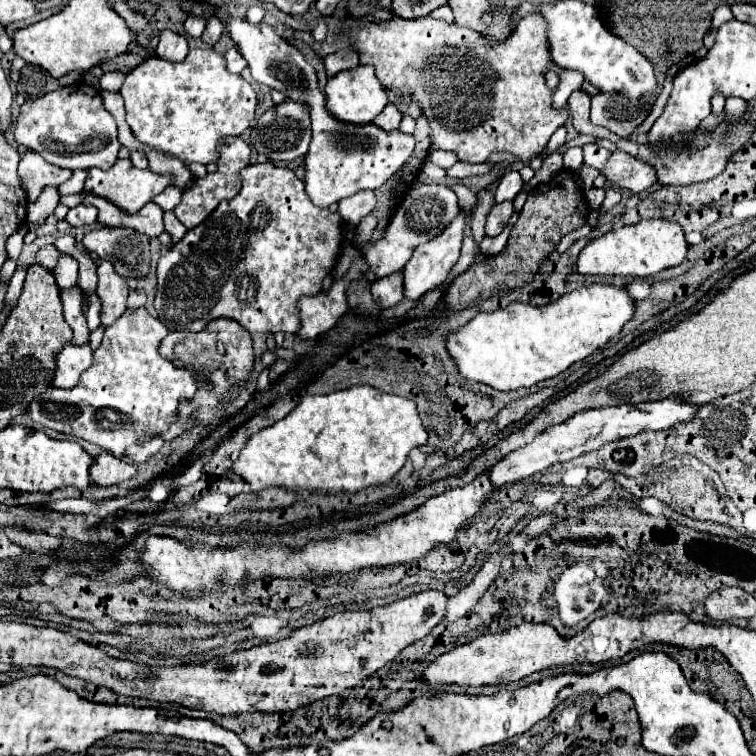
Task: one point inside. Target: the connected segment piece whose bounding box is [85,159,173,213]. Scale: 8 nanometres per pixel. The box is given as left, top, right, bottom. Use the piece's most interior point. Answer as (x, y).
(129, 188)

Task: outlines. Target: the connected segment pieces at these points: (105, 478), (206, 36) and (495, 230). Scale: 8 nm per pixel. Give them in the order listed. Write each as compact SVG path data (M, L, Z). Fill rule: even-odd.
M101 453L95 459L95 465L91 467L89 475L95 485L109 487L119 485L125 479L131 479L137 471L137 465L127 465L123 459L115 459L111 453Z
M209 19L207 27L205 27L203 35L201 35L201 41L207 43L207 45L215 45L221 39L221 33L223 33L223 25L217 19Z
M503 201L499 205L493 205L493 209L487 215L487 225L485 225L485 235L487 237L495 237L503 231L509 215L513 215L513 203L511 201Z

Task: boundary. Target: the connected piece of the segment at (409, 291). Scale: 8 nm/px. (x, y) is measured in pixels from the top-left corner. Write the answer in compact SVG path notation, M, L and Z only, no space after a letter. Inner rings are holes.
M463 211L455 217L455 221L433 241L423 243L415 249L413 257L409 259L409 263L403 269L403 295L411 301L419 301L425 293L437 289L449 275L449 271L453 269L453 265L459 259L461 253L461 243L463 243L463 229L465 229L465 215Z

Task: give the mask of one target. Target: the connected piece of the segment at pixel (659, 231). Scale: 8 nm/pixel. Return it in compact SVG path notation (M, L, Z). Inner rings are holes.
M647 219L635 225L625 225L613 229L583 247L577 261L577 271L581 275L633 275L649 277L663 269L677 267L683 263L687 253L687 241L683 229L675 221L665 219Z

